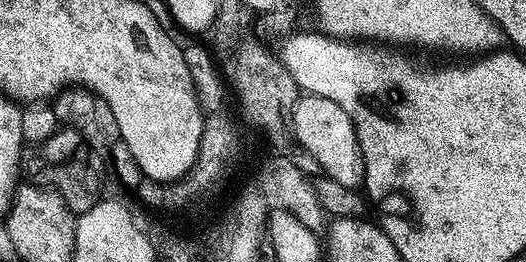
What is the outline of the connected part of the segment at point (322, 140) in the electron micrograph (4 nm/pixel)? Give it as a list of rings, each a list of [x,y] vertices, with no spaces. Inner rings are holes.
[[[303,95],[295,107],[294,134],[297,142],[313,154],[319,169],[328,178],[340,182],[340,186],[361,189],[366,183],[364,158],[356,138],[356,130],[340,110],[335,100],[323,96]]]

